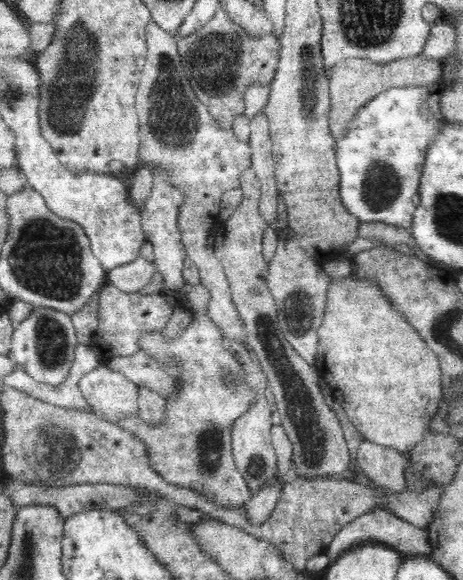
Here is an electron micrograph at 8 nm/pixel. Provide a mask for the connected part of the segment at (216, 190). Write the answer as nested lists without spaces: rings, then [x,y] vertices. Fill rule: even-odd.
[[[151,20],[147,23],[146,26],[146,45],[147,45],[147,52],[146,52],[146,61],[145,61],[145,68],[143,72],[143,76],[141,78],[139,90],[137,92],[137,98],[135,98],[136,103],[136,109],[138,114],[138,121],[139,121],[139,129],[140,129],[140,140],[141,144],[138,148],[138,156],[140,158],[143,158],[143,162],[147,164],[147,166],[151,166],[153,168],[153,164],[155,162],[159,162],[159,164],[163,164],[163,169],[167,169],[169,171],[169,181],[173,183],[173,185],[177,185],[183,193],[185,193],[185,203],[181,206],[181,209],[179,210],[179,218],[177,218],[177,225],[179,225],[179,229],[181,229],[181,240],[184,244],[184,247],[186,248],[186,253],[188,254],[189,258],[192,260],[192,262],[197,266],[198,268],[198,274],[200,275],[200,284],[204,285],[209,289],[209,294],[211,295],[211,298],[209,298],[209,304],[207,304],[207,315],[209,315],[209,318],[218,326],[220,331],[223,331],[227,337],[230,338],[230,340],[241,340],[241,343],[249,349],[249,351],[253,351],[252,348],[250,348],[251,345],[249,345],[249,341],[247,341],[247,335],[245,330],[245,325],[242,323],[241,318],[239,318],[237,307],[234,305],[231,291],[229,288],[228,280],[225,276],[224,268],[221,266],[221,263],[219,262],[219,259],[215,257],[214,251],[211,251],[209,247],[207,247],[207,240],[210,238],[210,230],[213,224],[217,220],[219,220],[218,216],[221,210],[221,198],[222,194],[224,192],[227,192],[229,190],[233,190],[235,188],[240,188],[241,181],[239,178],[241,178],[241,172],[245,172],[249,166],[252,166],[251,157],[250,157],[250,146],[247,142],[241,142],[239,141],[233,132],[233,130],[229,131],[223,131],[221,128],[221,125],[219,125],[216,120],[212,118],[210,115],[209,109],[205,107],[205,104],[200,103],[199,99],[197,99],[197,95],[195,95],[195,92],[193,91],[193,88],[191,87],[191,84],[189,83],[189,80],[187,79],[187,76],[184,74],[184,69],[182,68],[182,63],[180,59],[180,54],[178,53],[178,41],[174,38],[174,36],[167,32],[166,30],[163,30],[155,21]]]

